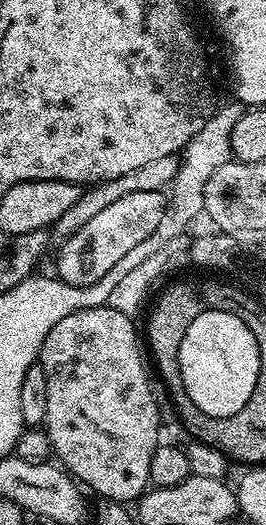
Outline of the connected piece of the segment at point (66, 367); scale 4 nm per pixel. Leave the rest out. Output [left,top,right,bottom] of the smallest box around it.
[38,305,160,504]

